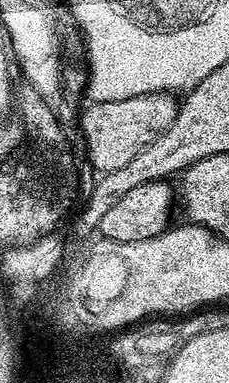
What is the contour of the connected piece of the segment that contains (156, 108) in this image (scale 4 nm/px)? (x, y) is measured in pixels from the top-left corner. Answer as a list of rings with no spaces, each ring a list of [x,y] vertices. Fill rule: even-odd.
[[[151,92],[142,94],[134,98],[122,98],[114,102],[92,102],[80,113],[79,129],[84,132],[86,146],[88,147],[88,161],[93,169],[97,168],[97,173],[103,174],[110,170],[119,170],[126,166],[134,154],[138,154],[143,148],[152,144],[161,134],[174,122],[178,100],[170,92]]]

